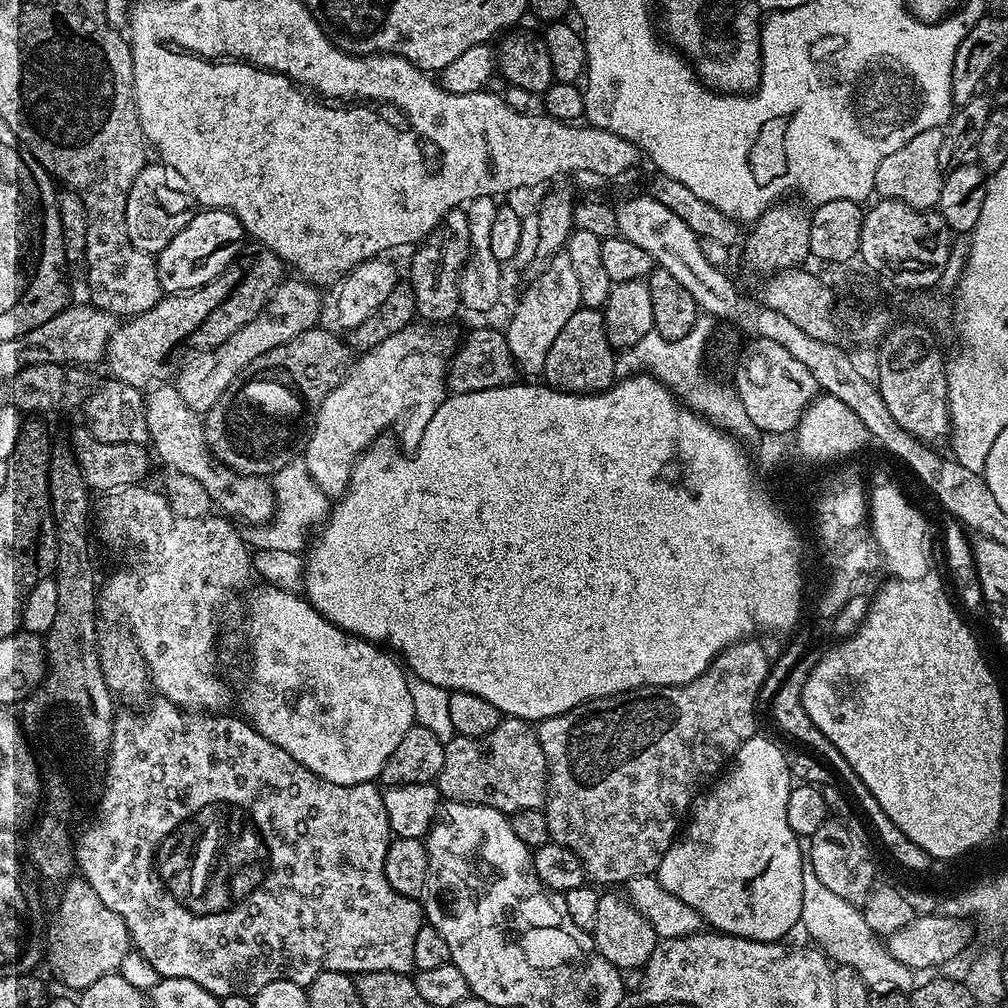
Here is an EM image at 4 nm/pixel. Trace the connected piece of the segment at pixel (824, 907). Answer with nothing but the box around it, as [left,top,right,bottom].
[799,866,917,993]

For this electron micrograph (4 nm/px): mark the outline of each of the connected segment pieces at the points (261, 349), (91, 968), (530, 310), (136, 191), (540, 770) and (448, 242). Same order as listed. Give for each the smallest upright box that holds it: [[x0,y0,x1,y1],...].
[[174,280,321,414],[46,878,133,990],[506,254,582,373],[126,162,194,254],[434,718,548,814],[407,207,470,322]]

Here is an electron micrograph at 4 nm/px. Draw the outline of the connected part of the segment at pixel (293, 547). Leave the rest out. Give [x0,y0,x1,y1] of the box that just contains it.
[242,458,330,553]

